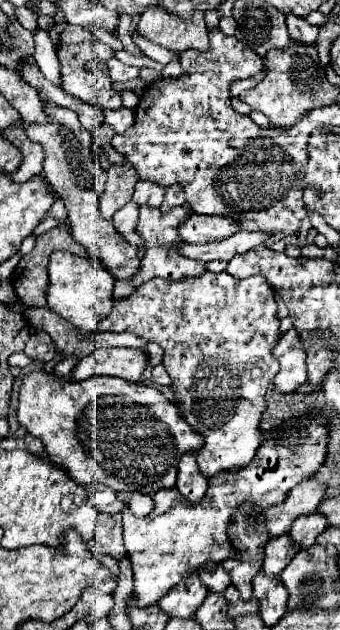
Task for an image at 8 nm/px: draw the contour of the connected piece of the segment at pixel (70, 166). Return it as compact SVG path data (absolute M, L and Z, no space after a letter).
M47 105L45 113L51 117L51 123L47 125L29 125L25 129L27 137L31 141L41 143L45 159L43 159L43 173L49 181L49 185L55 189L55 193L63 199L67 217L71 223L71 233L77 243L81 243L89 257L101 261L107 271L115 277L115 281L129 281L139 271L139 255L137 247L127 243L115 229L113 221L105 221L99 215L99 193L103 193L105 187L105 171L97 165L91 143L93 133L87 131L77 115L71 109Z

